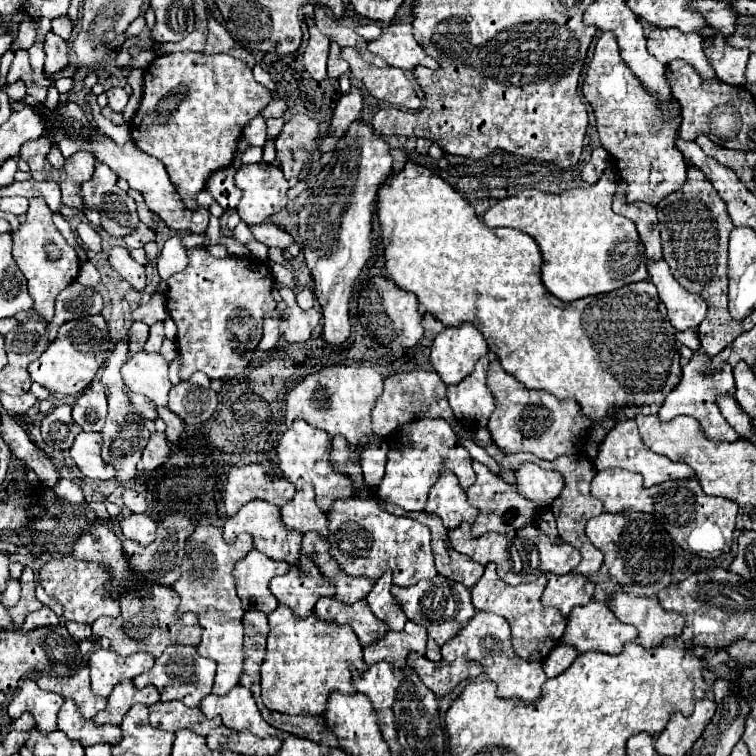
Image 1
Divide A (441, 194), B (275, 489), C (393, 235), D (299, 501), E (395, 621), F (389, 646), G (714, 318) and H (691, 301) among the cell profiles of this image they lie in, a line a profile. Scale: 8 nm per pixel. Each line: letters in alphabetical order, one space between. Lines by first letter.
A C
B
D
E
F
G
H

